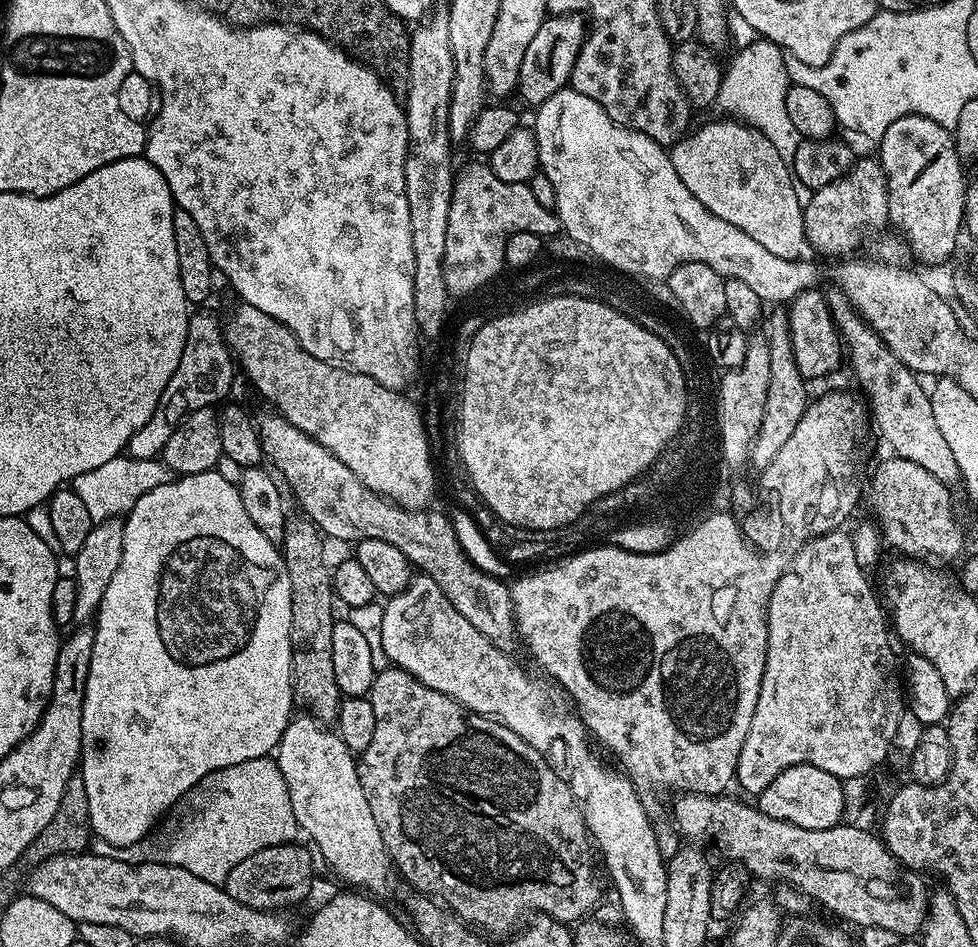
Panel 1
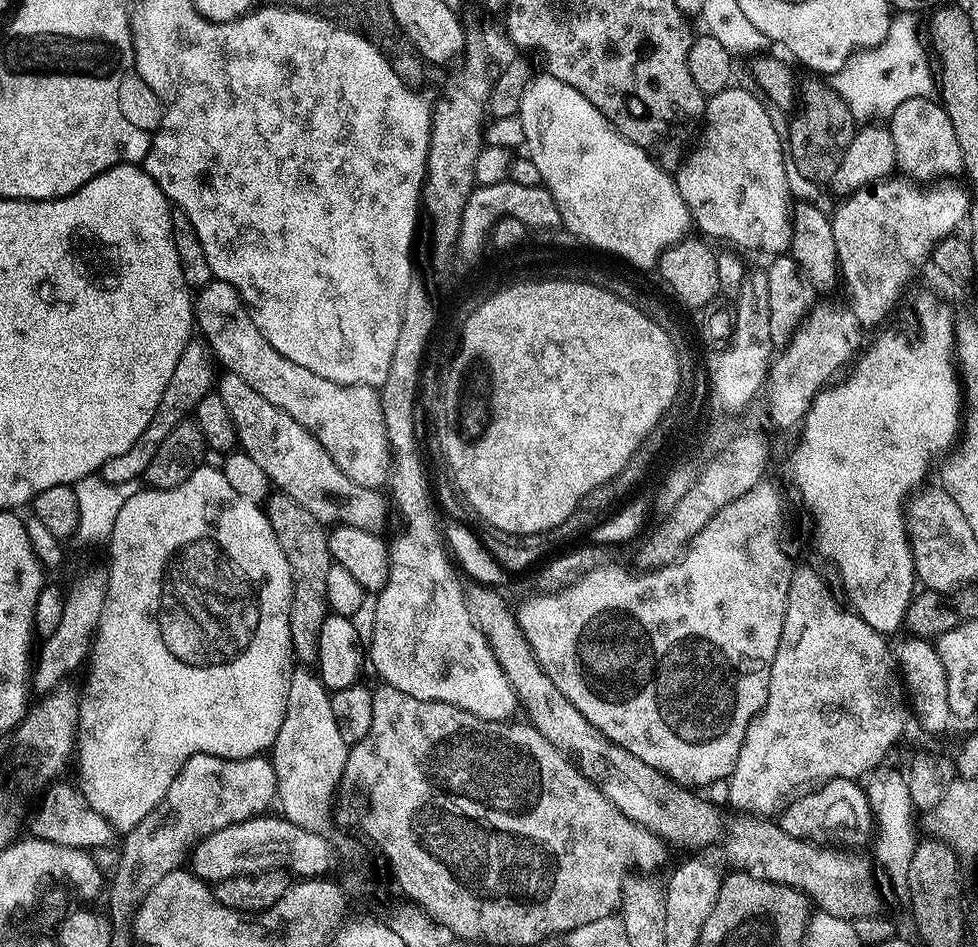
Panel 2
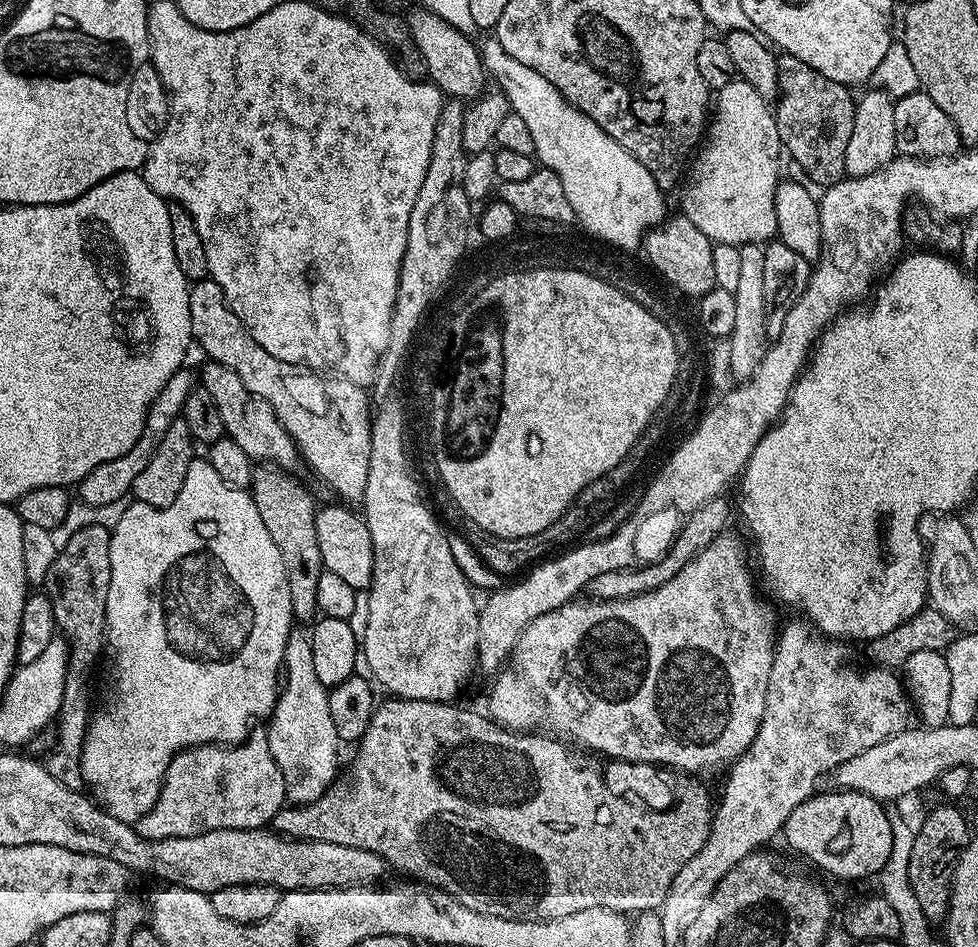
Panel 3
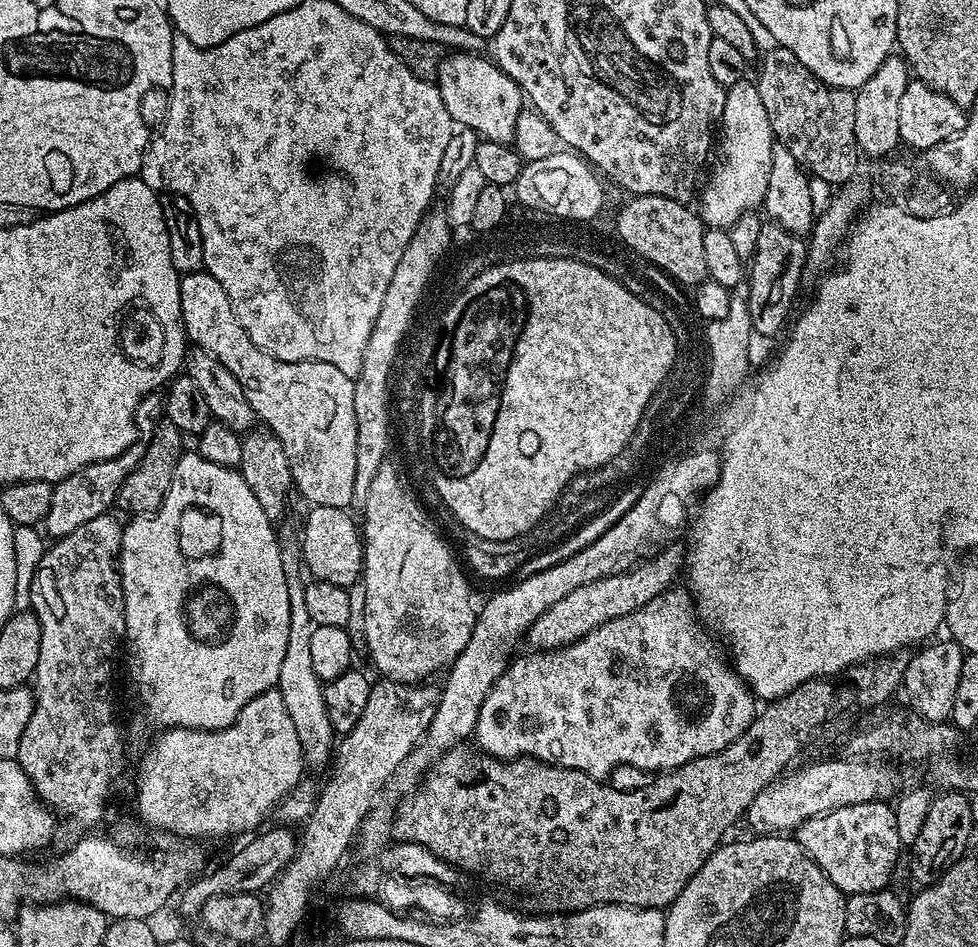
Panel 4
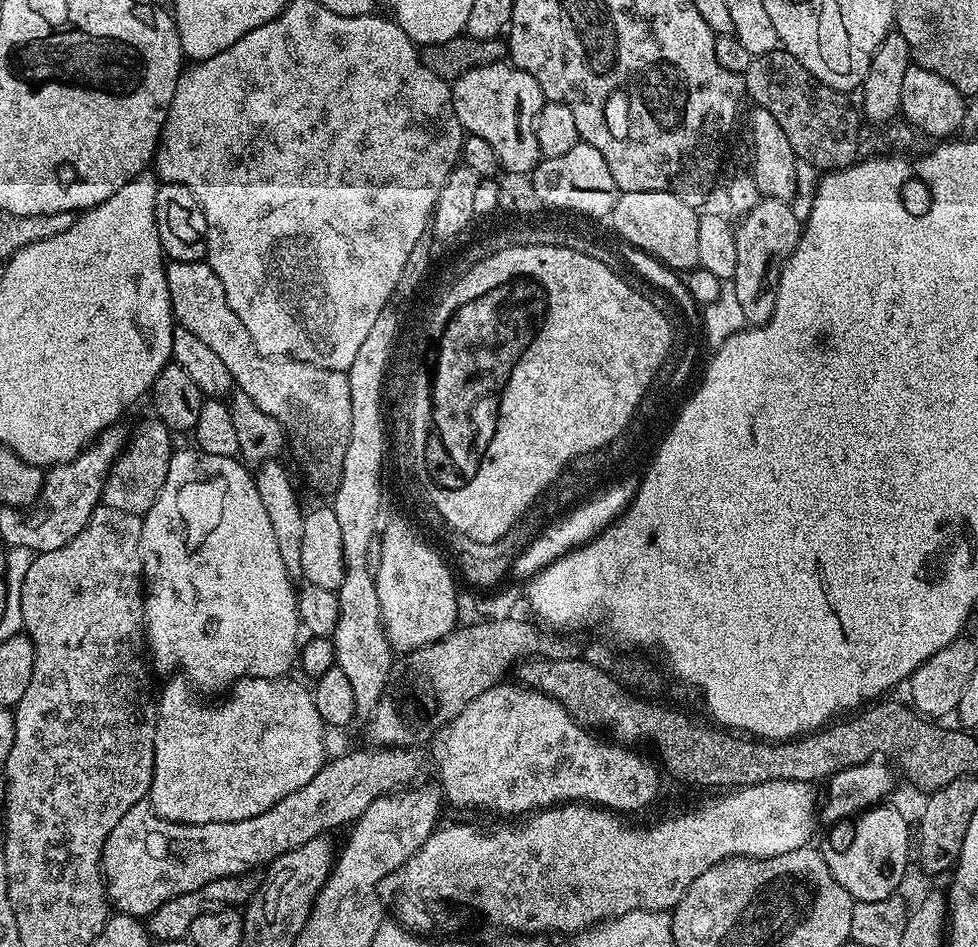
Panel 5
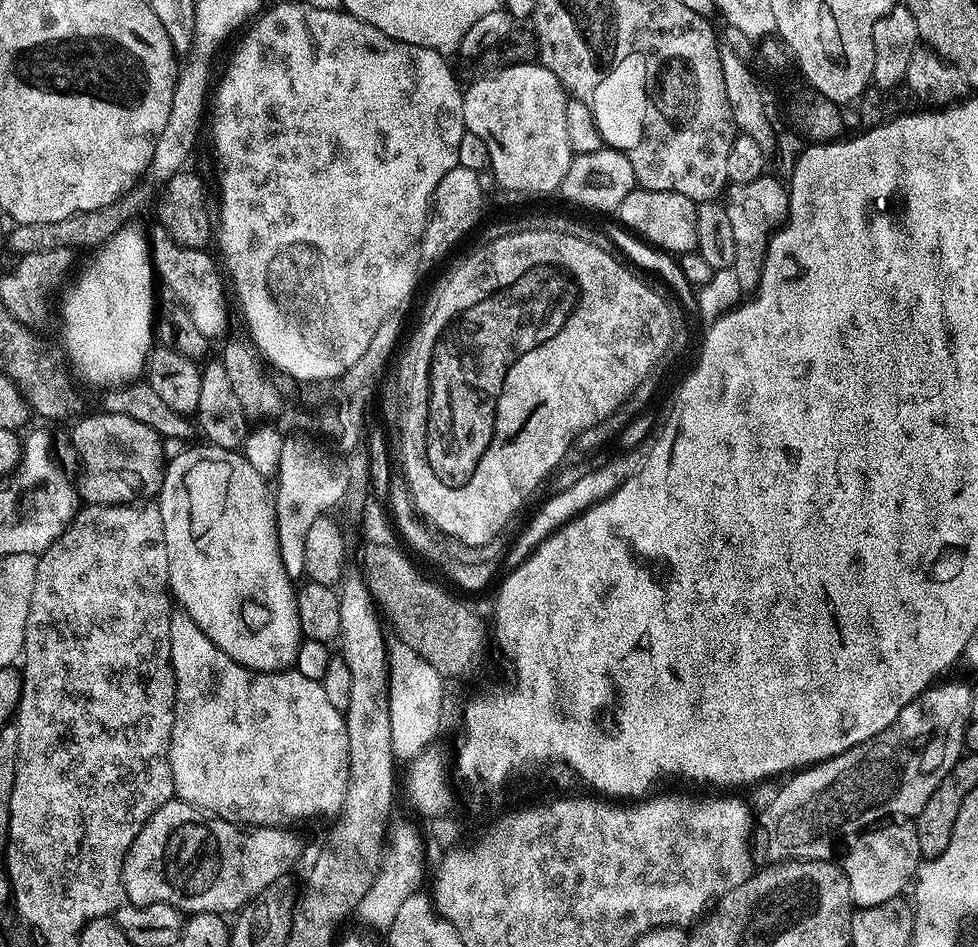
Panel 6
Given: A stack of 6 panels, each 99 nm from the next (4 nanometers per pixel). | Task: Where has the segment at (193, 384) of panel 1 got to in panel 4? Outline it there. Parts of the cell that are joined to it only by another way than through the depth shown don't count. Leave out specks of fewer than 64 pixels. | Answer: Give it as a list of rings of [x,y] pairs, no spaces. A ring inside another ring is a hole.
[[[159,391],[150,393],[142,402],[138,402],[136,411],[136,431],[139,442],[132,444],[126,450],[122,450],[120,456],[110,458],[106,462],[94,462],[90,466],[82,466],[70,478],[61,480],[52,489],[52,501],[50,502],[50,514],[46,514],[42,528],[49,537],[59,538],[70,534],[70,530],[78,530],[90,518],[98,518],[109,511],[111,504],[117,503],[122,482],[126,482],[128,475],[134,471],[144,457],[145,446],[152,441],[156,433],[156,425],[164,416],[164,397]]]

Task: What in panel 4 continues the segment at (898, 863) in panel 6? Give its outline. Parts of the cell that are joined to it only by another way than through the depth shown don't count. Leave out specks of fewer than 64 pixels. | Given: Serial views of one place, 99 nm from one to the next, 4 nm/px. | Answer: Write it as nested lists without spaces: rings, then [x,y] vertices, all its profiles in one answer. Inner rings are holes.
[[[883,800],[842,806],[824,816],[815,816],[795,829],[802,850],[848,896],[883,892],[892,880],[902,845],[895,821],[896,809]]]

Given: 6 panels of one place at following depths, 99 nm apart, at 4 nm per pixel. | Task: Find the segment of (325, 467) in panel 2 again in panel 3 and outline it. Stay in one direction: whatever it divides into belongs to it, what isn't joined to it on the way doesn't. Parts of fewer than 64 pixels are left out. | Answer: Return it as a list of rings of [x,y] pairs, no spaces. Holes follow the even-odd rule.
[[[208,360],[205,365],[204,369],[199,369],[198,384],[206,390],[206,394],[210,394],[210,398],[214,398],[214,406],[218,406],[218,414],[222,417],[225,437],[238,442],[238,446],[246,450],[253,462],[271,462],[277,468],[295,469],[296,460],[298,464],[297,446],[272,407],[246,390],[246,386],[238,378],[238,374],[230,370],[230,366],[222,366],[216,360]]]

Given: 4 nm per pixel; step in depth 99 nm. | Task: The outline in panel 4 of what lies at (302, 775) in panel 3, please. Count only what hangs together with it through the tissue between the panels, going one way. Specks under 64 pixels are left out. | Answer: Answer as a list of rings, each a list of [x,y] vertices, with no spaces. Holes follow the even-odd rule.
[[[306,582],[296,588],[296,592],[287,592],[290,599],[290,631],[287,638],[286,655],[282,658],[282,670],[278,670],[276,688],[282,694],[282,702],[286,702],[286,710],[298,734],[305,761],[309,764],[324,763],[330,750],[334,748],[334,733],[327,717],[323,681],[314,673],[311,657],[311,635],[314,634],[316,623],[307,613]]]

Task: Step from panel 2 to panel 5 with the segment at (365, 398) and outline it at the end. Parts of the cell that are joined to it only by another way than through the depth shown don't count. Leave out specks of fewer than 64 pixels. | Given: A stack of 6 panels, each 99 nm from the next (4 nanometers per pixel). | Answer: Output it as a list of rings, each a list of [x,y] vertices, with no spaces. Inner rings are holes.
[[[204,260],[198,262],[172,262],[166,268],[166,282],[170,290],[170,302],[175,323],[179,327],[190,330],[194,338],[199,338],[218,354],[218,359],[226,365],[232,376],[233,385],[258,406],[258,410],[266,410],[270,418],[274,418],[284,427],[287,447],[292,448],[300,468],[308,476],[321,480],[329,486],[340,479],[340,467],[344,465],[344,455],[348,449],[348,439],[352,429],[352,411],[350,410],[350,382],[347,372],[326,370],[301,360],[289,360],[274,356],[263,356],[254,346],[250,333],[242,322],[238,322],[238,314],[230,310],[230,302],[226,302],[226,290],[222,290],[222,282],[218,282],[218,274]]]

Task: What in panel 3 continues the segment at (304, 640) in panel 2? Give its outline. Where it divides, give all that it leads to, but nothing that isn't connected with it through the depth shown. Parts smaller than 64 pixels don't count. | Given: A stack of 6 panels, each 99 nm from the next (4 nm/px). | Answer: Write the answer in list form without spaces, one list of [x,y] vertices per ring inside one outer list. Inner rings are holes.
[[[271,462],[253,467],[250,495],[254,506],[258,506],[258,514],[262,514],[262,522],[266,525],[266,530],[270,530],[270,538],[274,538],[288,571],[293,617],[297,621],[312,622],[318,616],[318,578],[324,573],[316,529],[318,504],[312,501],[311,494],[292,475],[291,471],[277,468]]]

